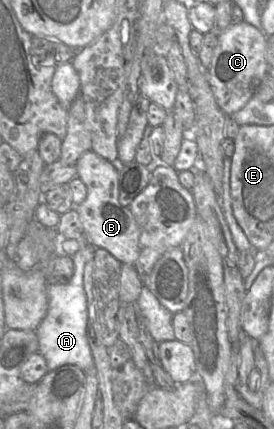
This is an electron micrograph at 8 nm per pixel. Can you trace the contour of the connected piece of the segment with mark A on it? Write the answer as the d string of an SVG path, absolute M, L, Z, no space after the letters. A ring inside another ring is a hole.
M83 243L83 246L71 257L74 262L74 274L67 284L48 283L47 314L36 329L39 342L38 352L45 358L49 371L64 365L75 365L85 372L95 370L87 340L88 310L83 286L84 266L89 259L88 244Z

